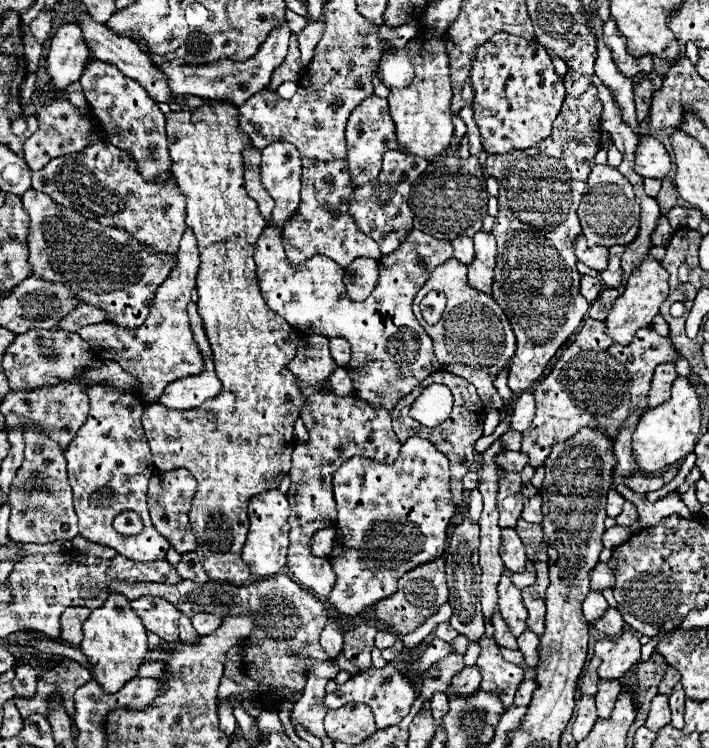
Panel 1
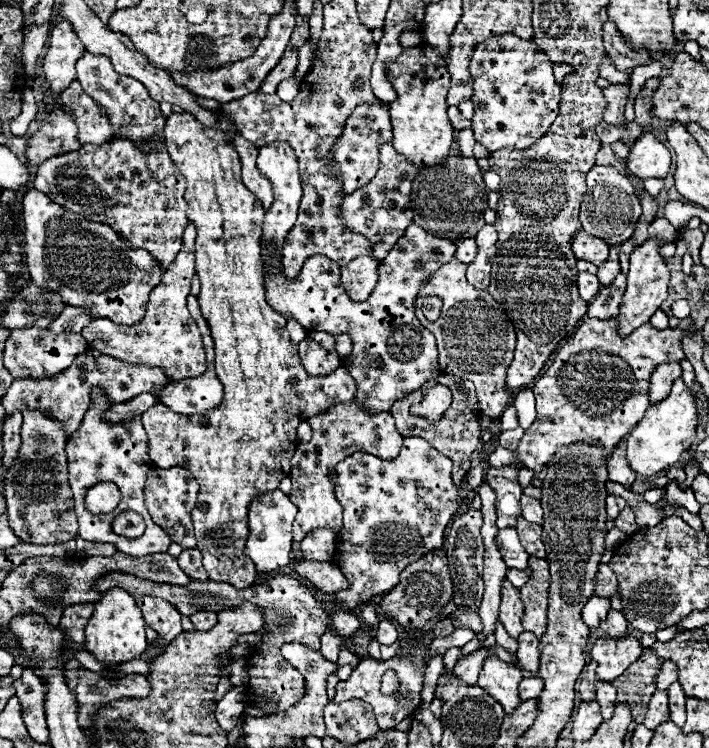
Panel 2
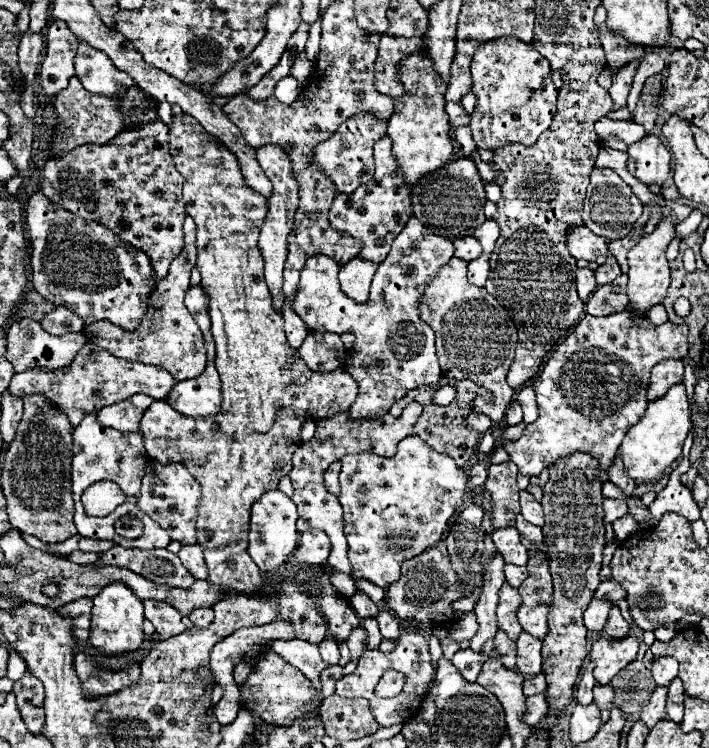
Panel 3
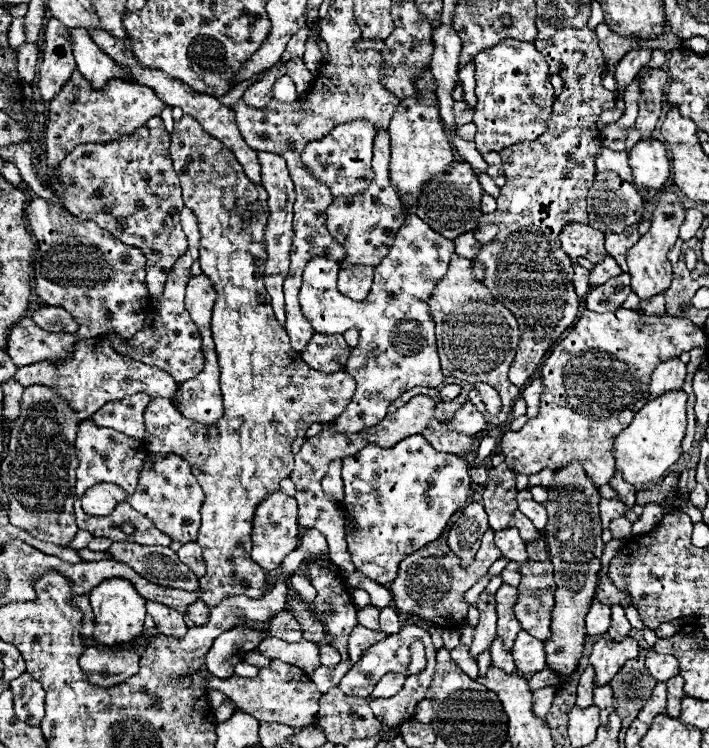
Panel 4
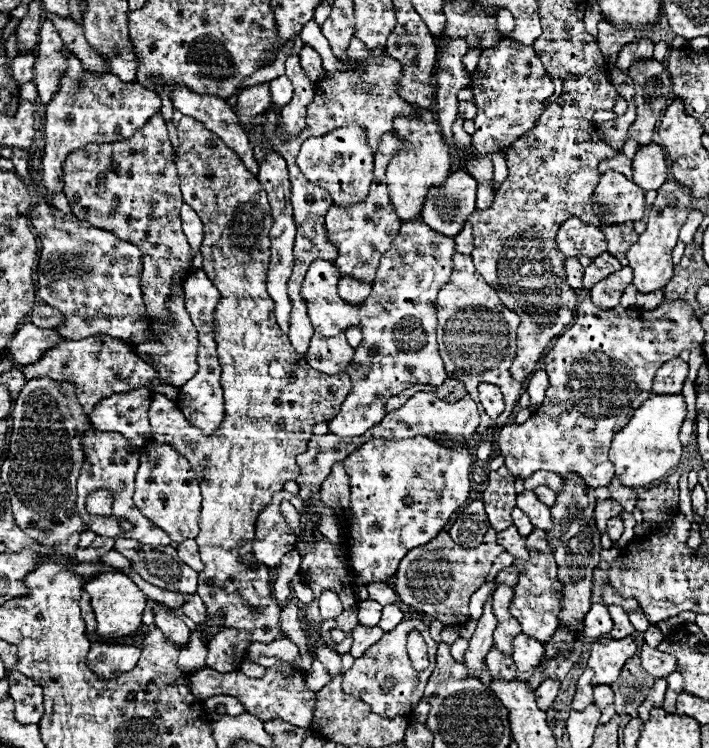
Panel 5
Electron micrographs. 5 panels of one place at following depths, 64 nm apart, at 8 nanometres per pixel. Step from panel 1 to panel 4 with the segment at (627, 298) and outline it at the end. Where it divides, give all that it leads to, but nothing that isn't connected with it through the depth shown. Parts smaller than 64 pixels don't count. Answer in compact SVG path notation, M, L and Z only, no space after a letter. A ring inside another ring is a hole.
M662 192L660 200L658 200L658 206L654 210L654 216L652 216L650 232L644 234L638 240L638 244L632 246L626 252L628 266L630 266L630 276L632 276L630 288L632 288L632 292L636 292L636 296L640 300L650 300L650 298L668 290L668 284L672 280L672 264L668 262L666 254L674 246L674 242L678 240L678 228L684 222L684 214L686 214L686 208L680 202L680 198L672 192Z

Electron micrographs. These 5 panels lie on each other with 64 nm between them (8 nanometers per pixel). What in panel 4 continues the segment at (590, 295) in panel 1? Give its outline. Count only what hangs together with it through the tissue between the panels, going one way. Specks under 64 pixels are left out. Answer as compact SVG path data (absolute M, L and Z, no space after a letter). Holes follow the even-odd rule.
M574 264L574 288L576 288L576 294L580 298L584 298L588 292L590 292L590 284L588 284L588 270Z

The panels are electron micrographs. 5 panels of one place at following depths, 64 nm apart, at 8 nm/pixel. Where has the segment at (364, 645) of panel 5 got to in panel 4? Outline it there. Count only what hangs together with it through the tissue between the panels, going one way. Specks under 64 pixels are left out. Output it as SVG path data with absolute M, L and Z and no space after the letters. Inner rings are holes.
M356 626L348 638L348 650L350 650L350 662L356 664L360 660L360 656L376 642L384 640L384 632L374 632L374 630L368 630L364 626Z

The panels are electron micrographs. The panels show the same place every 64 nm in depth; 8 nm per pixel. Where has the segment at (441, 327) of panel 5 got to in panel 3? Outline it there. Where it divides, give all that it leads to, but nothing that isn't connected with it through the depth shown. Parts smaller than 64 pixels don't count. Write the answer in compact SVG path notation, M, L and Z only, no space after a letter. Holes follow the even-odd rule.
M454 256L444 268L440 268L438 276L428 284L420 298L420 318L436 334L442 374L448 378L470 378L474 384L486 388L494 396L494 402L486 402L482 396L476 396L474 412L486 414L494 422L502 422L514 396L514 388L506 384L506 372L514 360L518 334L514 322L498 300L484 288L468 284L466 266L468 262L456 260Z

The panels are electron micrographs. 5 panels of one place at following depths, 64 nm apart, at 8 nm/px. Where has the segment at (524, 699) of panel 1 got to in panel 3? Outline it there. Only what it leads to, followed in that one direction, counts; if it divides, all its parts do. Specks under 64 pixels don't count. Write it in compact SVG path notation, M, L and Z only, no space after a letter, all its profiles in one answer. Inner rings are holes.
M542 674L534 676L534 678L526 678L524 684L522 684L522 690L526 696L534 696L534 694L540 694L546 690L546 680Z

